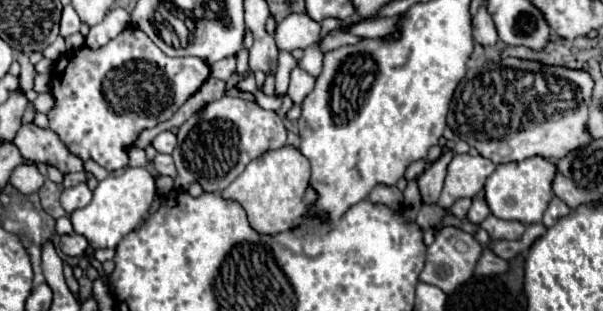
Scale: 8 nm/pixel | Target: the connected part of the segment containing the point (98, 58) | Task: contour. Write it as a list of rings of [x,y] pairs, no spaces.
[[[131,25],[99,49],[81,47],[55,61],[51,75],[51,93],[55,105],[47,113],[49,129],[59,135],[69,153],[81,157],[83,161],[95,161],[111,173],[127,167],[127,153],[133,149],[141,131],[169,121],[207,77],[209,65],[205,61],[197,57],[167,57],[139,27]]]

